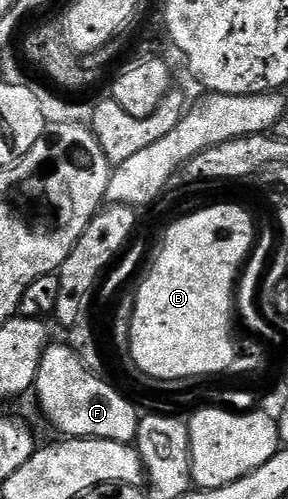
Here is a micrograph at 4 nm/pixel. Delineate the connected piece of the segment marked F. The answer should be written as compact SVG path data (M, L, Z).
M51 344L41 356L33 394L39 397L44 416L60 430L60 435L134 443L140 411L135 411L134 404L103 378L91 371L68 345Z

